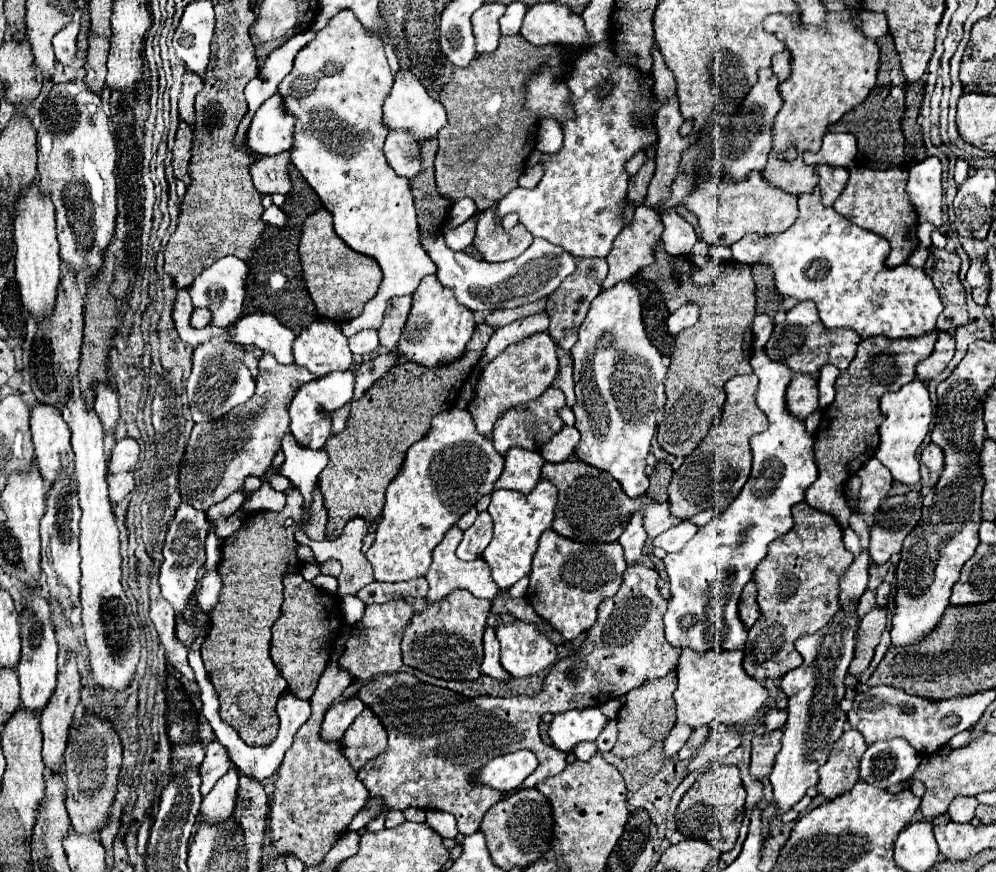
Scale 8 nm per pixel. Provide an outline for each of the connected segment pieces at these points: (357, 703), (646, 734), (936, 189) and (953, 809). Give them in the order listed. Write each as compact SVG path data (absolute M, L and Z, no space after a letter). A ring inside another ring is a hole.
M357 696L343 698L337 704L333 704L327 710L325 720L321 724L321 740L325 740L325 742L337 742L337 740L341 740L343 734L345 734L345 730L363 712L363 708L365 708L365 704L361 704L361 700Z
M671 672L669 676L661 680L653 680L627 694L625 706L617 716L619 740L611 750L617 758L625 760L631 756L645 754L649 748L653 748L655 744L661 744L667 738L667 734L675 726L675 700L673 700L675 688L677 688L677 676L675 672Z
M927 156L925 160L909 168L909 180L907 180L905 190L917 212L919 222L931 222L935 226L943 224L941 178L943 178L943 168L937 156Z
M957 796L957 800L951 802L947 814L955 822L971 822L971 818L975 816L975 808L977 808L977 798L973 798L973 796Z

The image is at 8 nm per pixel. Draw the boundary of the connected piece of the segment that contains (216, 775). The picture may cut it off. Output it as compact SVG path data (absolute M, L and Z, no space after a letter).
M215 740L207 746L205 750L205 758L203 762L199 764L199 776L201 776L201 786L199 786L199 792L201 796L207 796L211 792L211 788L215 786L215 782L225 776L227 768L229 768L229 756L227 756L227 750L221 748L221 744Z

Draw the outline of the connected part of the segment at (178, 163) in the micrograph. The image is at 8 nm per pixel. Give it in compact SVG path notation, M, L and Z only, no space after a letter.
M179 120L179 128L177 128L177 136L175 136L175 146L173 146L173 172L179 180L183 180L189 186L189 156L191 156L191 126L183 120Z

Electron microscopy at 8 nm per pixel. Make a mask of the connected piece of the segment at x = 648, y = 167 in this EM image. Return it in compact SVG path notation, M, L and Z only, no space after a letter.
M649 148L647 150L647 162L643 164L643 168L629 182L629 196L627 196L627 200L633 202L635 206L645 202L647 186L649 186L649 182L653 178L653 172L655 172L655 148Z

